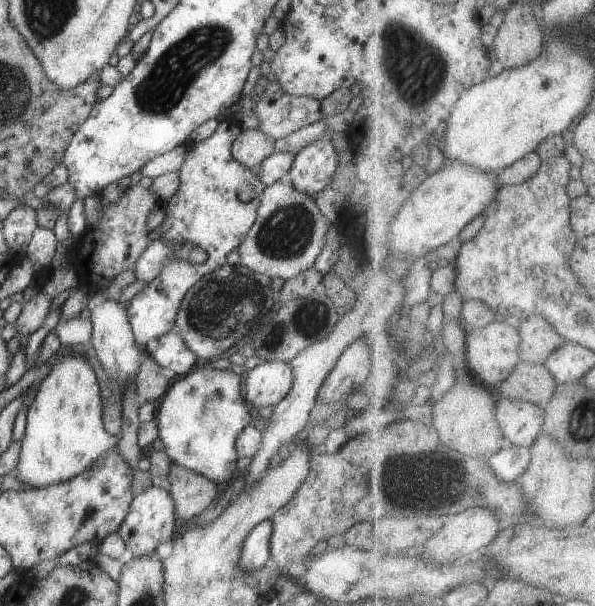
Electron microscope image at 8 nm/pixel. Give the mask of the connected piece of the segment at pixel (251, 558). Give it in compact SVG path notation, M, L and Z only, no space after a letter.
M267 518L255 526L246 537L240 559L243 573L249 573L265 566L266 560L271 556L272 531L273 520Z

